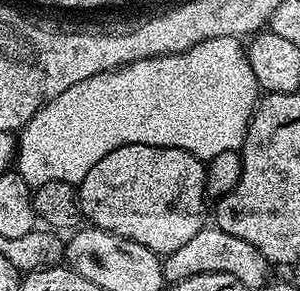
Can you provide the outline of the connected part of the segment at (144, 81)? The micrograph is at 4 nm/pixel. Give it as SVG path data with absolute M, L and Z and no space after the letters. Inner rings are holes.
M214 38L213 40L205 40L180 54L165 54L162 58L137 60L129 63L128 66L119 67L118 70L108 70L105 74L89 76L89 80L81 80L81 84L73 84L73 88L61 92L52 102L44 104L24 124L21 133L18 135L17 172L32 188L41 184L49 184L53 180L78 184L87 175L89 168L93 168L93 164L97 164L97 160L101 160L101 156L105 156L125 144L149 144L150 146L164 146L165 148L181 148L185 152L204 160L219 158L222 154L229 153L230 150L238 151L242 147L243 138L247 134L247 124L251 121L252 114L255 113L260 94L261 89L258 80L254 78L253 68L250 67L250 60L247 59L244 43L238 38Z

